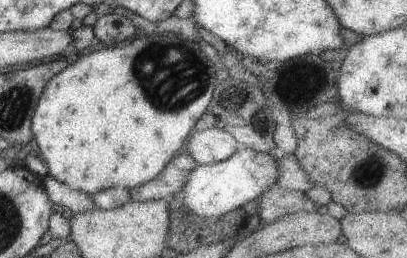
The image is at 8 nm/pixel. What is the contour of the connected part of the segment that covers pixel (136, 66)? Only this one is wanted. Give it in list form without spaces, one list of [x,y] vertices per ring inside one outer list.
[[[159,34],[137,36],[127,45],[121,43],[83,55],[77,60],[71,59],[68,66],[50,77],[38,97],[30,125],[32,138],[39,149],[41,159],[46,161],[47,175],[90,196],[99,190],[109,189],[109,187],[126,187],[130,190],[132,187],[151,181],[151,178],[154,178],[175,154],[184,149],[185,143],[194,129],[193,126],[199,121],[201,115],[207,112],[207,104],[211,99],[213,87],[215,87],[216,68],[215,64],[204,53],[200,43],[188,41],[184,37],[179,39],[175,35],[163,35],[163,39],[161,39],[161,36]]]

